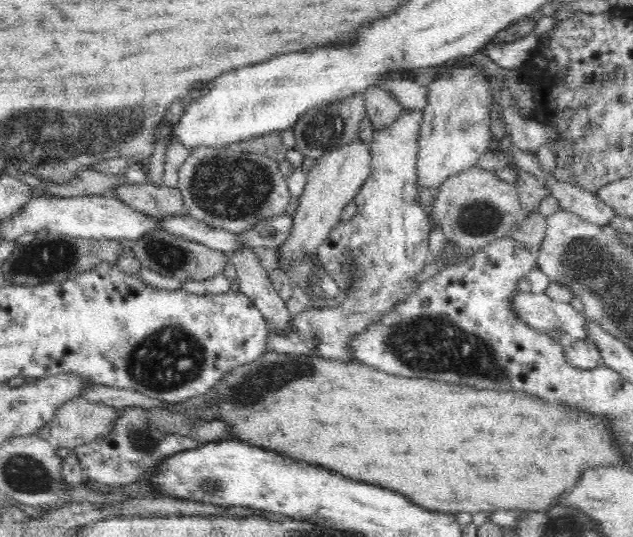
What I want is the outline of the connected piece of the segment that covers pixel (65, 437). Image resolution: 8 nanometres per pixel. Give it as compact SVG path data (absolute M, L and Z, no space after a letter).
M73 398L57 408L50 426L51 440L57 447L72 449L107 435L117 421L119 410L85 398Z

